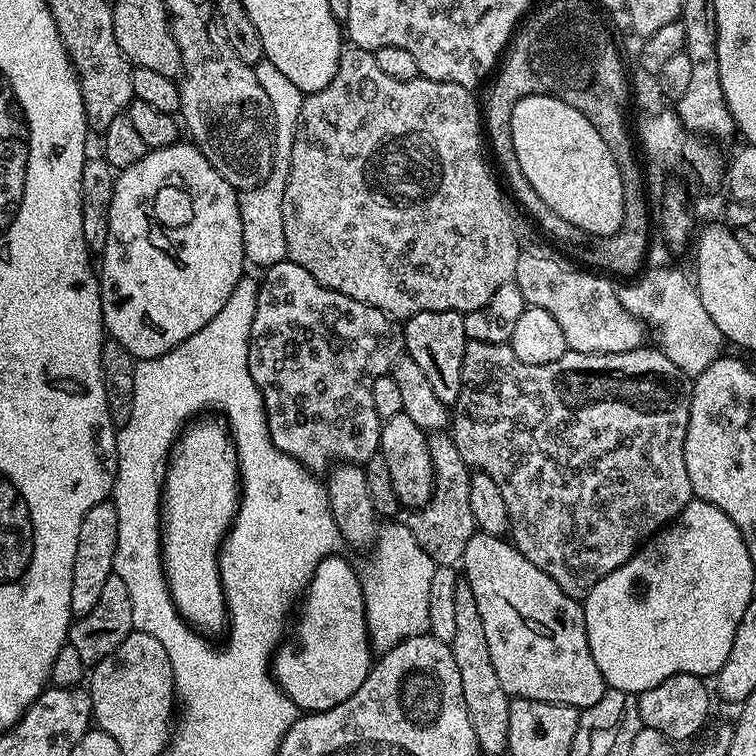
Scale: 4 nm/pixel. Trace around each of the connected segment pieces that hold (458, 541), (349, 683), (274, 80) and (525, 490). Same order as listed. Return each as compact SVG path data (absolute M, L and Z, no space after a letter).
M467 478L460 480L460 488L448 484L445 488L436 486L432 496L421 508L411 509L407 513L406 523L410 534L414 534L418 546L430 554L430 558L437 566L456 566L463 561L466 542L476 531L474 514L470 510L470 482Z
M340 554L325 558L314 570L312 581L302 593L302 603L298 608L300 621L296 633L285 635L276 649L270 671L280 689L296 703L297 709L305 713L325 712L350 698L362 682L366 682L368 672L374 663L374 649L368 638L368 623L364 617L364 591L360 585L357 569L352 569Z
M259 60L254 65L258 82L262 82L262 90L266 90L266 98L272 103L272 126L274 143L272 145L272 173L256 188L239 193L240 213L242 214L242 242L244 243L244 259L249 265L257 264L260 270L273 268L278 262L288 259L286 250L286 230L282 230L282 198L286 190L286 182L290 178L290 162L292 147L296 137L296 127L300 124L300 115L304 105L305 93L274 66L269 60Z
M469 340L464 351L462 366L462 390L454 405L454 419L450 428L458 446L458 454L467 462L469 469L490 474L494 482L498 482L498 490L502 490L502 499L506 502L509 525L524 524L524 544L522 551L538 570L550 574L567 596L583 598L588 591L606 574L618 570L635 554L636 549L645 540L656 535L661 528L679 516L692 499L690 474L686 474L686 458L684 443L686 430L690 422L690 402L692 401L692 384L659 347L641 346L625 352L574 352L566 351L562 358L545 364L527 364L514 354L511 343L491 344Z

